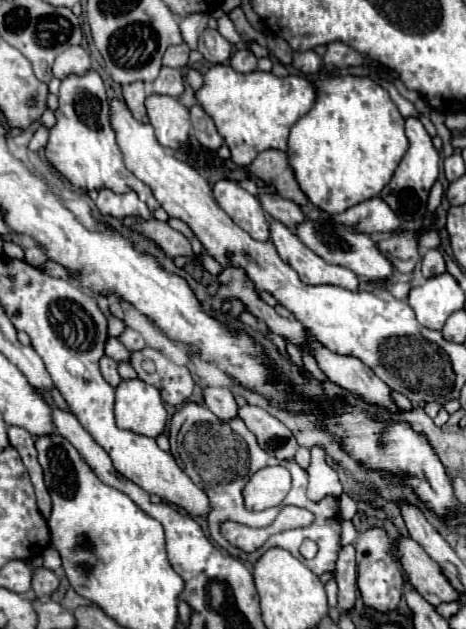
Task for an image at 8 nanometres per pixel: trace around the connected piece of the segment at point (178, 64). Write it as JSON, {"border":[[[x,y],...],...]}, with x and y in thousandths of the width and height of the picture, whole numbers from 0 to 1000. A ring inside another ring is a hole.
{"border":[[[391,67],[391,70],[378,70],[378,73],[365,73],[348,92],[348,102],[352,105],[365,105],[365,108],[395,108],[408,95],[408,76]]]}

